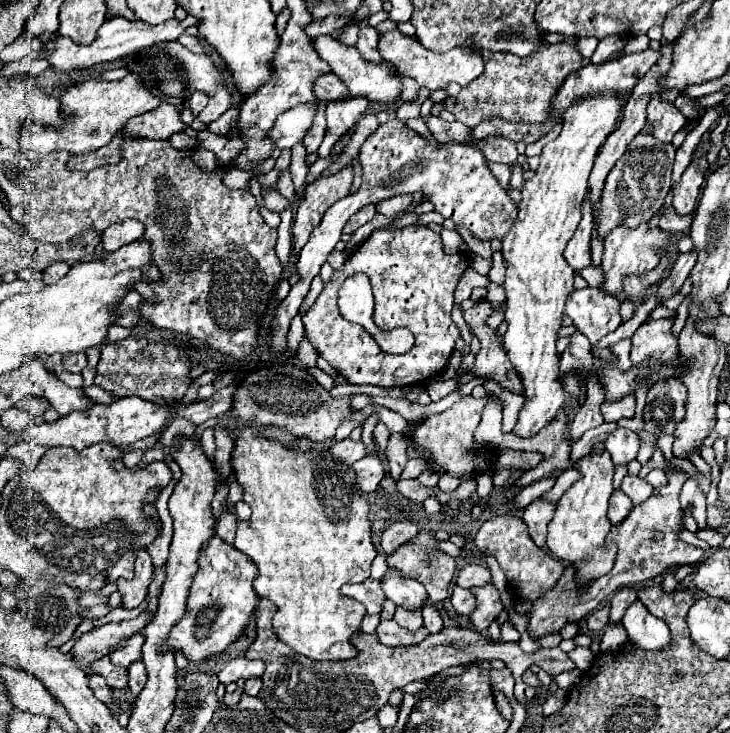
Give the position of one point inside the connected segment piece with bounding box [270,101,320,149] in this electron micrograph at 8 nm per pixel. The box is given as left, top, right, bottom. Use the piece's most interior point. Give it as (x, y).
(291, 127)

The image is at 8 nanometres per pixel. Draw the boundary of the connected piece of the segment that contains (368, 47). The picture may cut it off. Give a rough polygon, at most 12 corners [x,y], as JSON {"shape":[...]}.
{"shape":[[362,23],[356,49],[370,63],[378,53],[380,33]]}

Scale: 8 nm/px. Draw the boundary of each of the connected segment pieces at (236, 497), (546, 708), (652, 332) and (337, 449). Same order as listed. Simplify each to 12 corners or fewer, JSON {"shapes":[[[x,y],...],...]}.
{"shapes":[[[234,473],[230,475],[228,507],[242,499],[242,485],[238,485]],[[559,688],[542,705],[545,716],[561,711],[567,691]],[[674,317],[646,321],[632,337],[630,359],[678,361]],[[344,439],[328,449],[336,461],[352,465],[366,455],[362,443]]]}

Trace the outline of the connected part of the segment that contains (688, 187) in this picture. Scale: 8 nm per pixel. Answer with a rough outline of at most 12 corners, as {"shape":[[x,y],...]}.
{"shape":[[694,159],[674,187],[674,209],[694,213],[708,169],[706,159]]}

